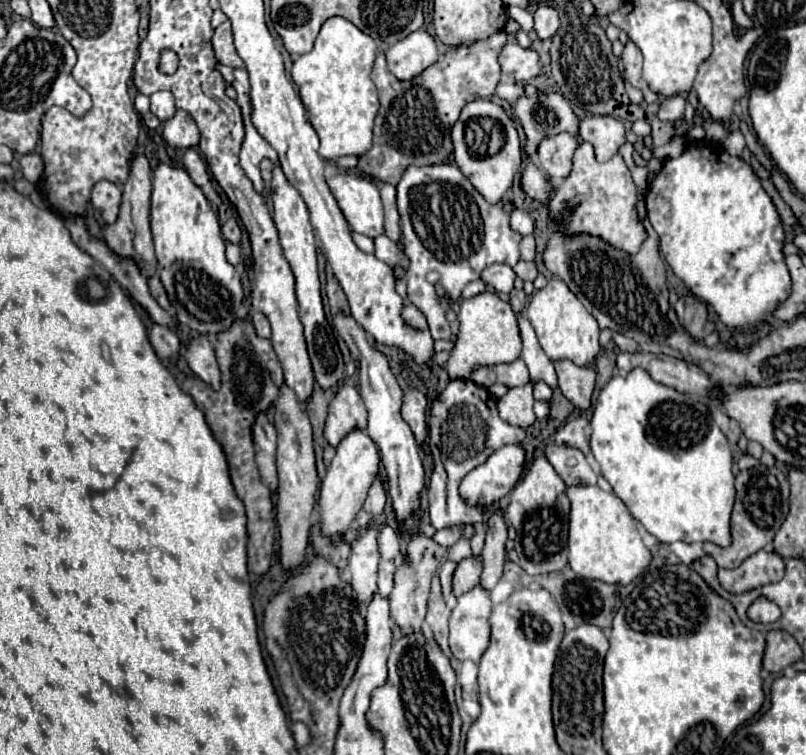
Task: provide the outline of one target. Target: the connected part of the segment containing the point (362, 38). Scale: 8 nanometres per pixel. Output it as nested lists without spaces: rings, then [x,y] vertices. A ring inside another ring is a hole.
[[[330,17],[316,38],[314,49],[294,61],[292,81],[306,105],[308,119],[320,137],[320,157],[362,157],[372,145],[372,127],[378,113],[378,93],[370,79],[376,43],[344,17]]]

